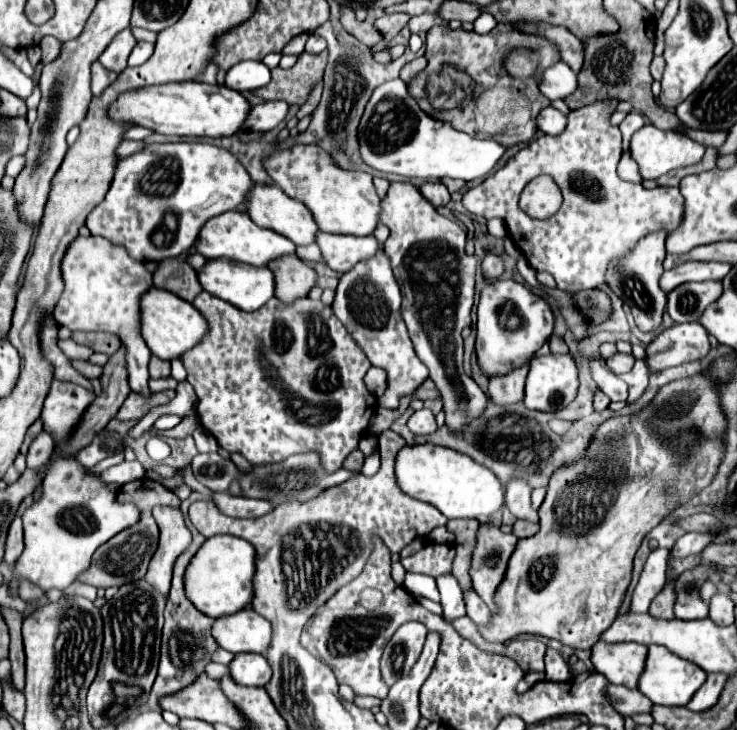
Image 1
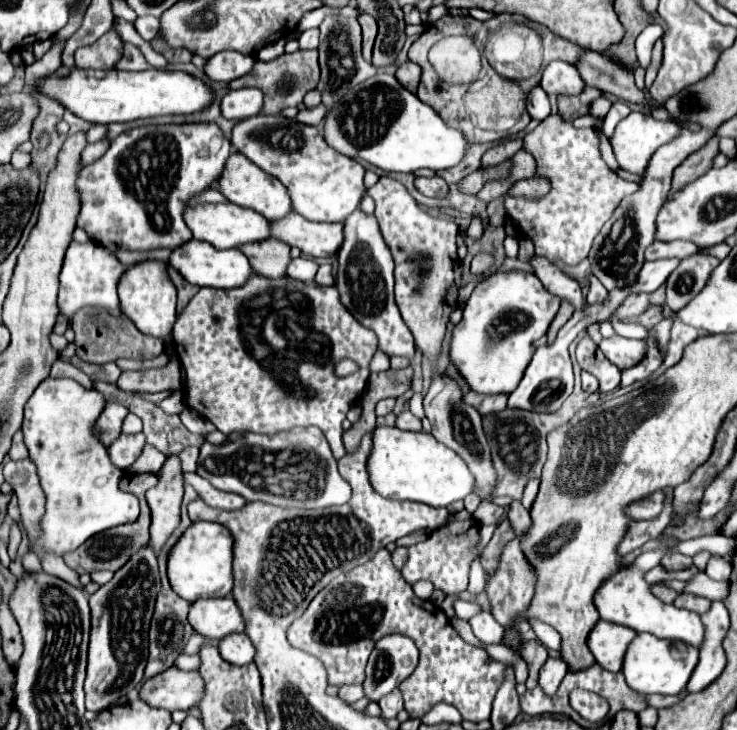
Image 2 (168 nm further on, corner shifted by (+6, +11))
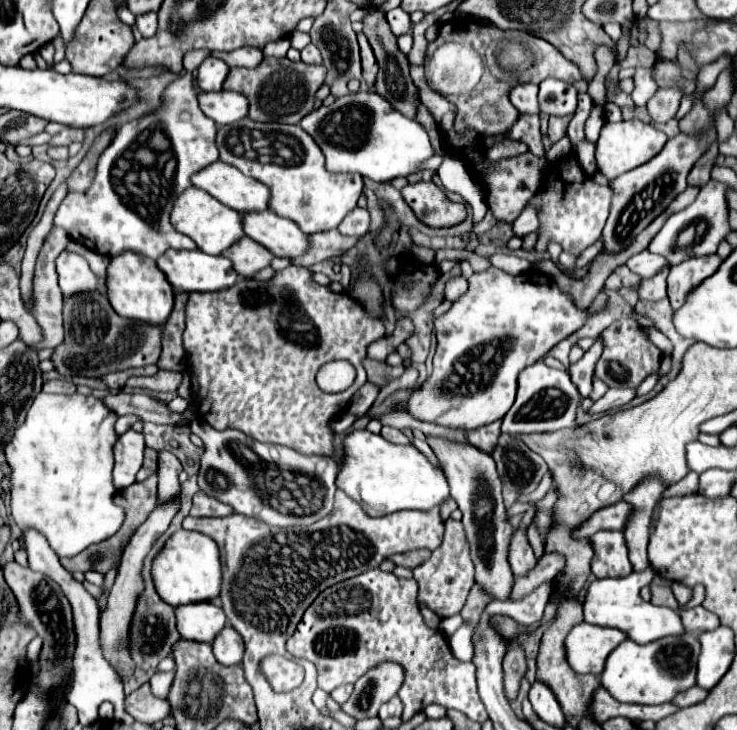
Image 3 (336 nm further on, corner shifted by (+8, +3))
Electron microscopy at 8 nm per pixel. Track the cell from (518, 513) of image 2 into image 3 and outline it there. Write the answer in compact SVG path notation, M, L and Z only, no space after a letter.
M520 528L514 532L512 544L508 546L508 562L514 574L524 574L536 564L536 556L528 542L528 536Z

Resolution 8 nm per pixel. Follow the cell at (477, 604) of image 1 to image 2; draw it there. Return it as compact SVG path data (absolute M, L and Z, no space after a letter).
M480 612L478 616L474 616L474 620L470 620L470 626L474 630L474 636L482 642L482 644L500 644L502 636L504 636L504 628L494 620L492 614L488 612Z

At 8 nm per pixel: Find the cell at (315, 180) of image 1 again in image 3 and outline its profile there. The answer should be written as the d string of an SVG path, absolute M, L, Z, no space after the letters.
M242 118L234 124L218 128L216 144L220 150L220 160L236 166L246 176L264 182L272 192L270 210L282 218L294 220L306 234L338 228L338 224L356 208L356 202L362 196L362 176L328 172L322 150L298 124L262 124Z

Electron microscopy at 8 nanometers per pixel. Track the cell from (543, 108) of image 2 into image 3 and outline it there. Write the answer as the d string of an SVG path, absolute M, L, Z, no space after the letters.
M518 84L510 92L510 100L518 108L520 114L540 114L536 84Z

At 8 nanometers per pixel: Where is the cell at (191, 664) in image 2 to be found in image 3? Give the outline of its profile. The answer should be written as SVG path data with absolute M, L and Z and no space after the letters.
M156 672L150 680L154 696L168 696L168 688L172 686L174 672Z

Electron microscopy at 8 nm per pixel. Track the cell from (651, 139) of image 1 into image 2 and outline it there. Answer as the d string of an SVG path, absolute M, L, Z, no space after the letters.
M630 112L614 130L614 134L610 136L610 144L612 144L612 150L614 150L614 156L620 164L622 170L626 172L632 172L632 174L642 174L646 170L646 164L650 160L650 156L654 154L654 150L658 150L662 144L670 142L674 136L678 136L680 128L676 122L672 120L666 120L666 122L660 122L660 120L654 120L650 114L644 114L644 112Z

